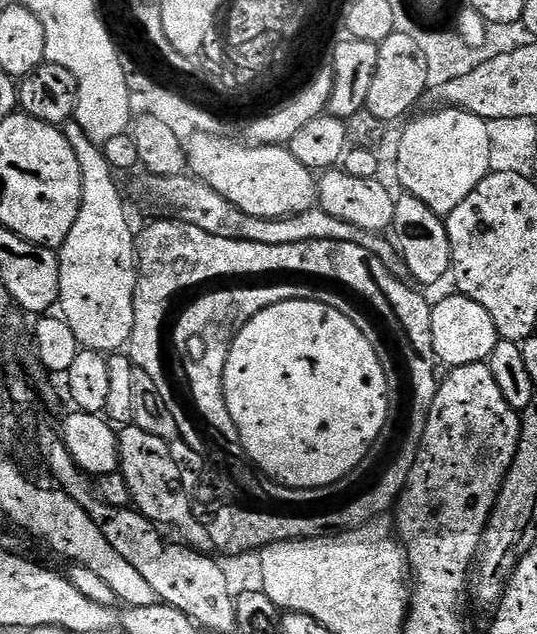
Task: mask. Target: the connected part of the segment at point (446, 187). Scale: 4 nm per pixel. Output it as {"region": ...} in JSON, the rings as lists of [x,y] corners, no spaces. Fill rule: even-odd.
{"region":[[[443,106],[441,109],[434,109],[431,115],[422,115],[419,119],[411,118],[405,124],[406,128],[402,131],[402,140],[398,143],[398,179],[402,182],[401,190],[408,195],[415,195],[420,201],[424,201],[424,205],[428,205],[436,214],[440,216],[448,216],[452,213],[452,209],[456,209],[456,205],[460,205],[468,197],[468,193],[472,193],[472,189],[476,189],[476,185],[480,185],[480,181],[484,181],[484,177],[490,174],[490,146],[488,145],[488,122],[485,119],[476,117],[476,113],[468,113],[459,107]]]}

